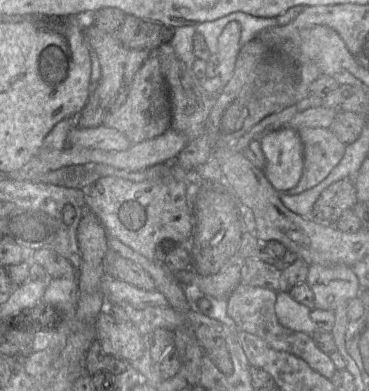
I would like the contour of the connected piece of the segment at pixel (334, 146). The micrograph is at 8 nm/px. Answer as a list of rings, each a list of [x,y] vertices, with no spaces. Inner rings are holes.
[[[305,127],[298,132],[303,144],[304,167],[298,184],[288,190],[290,195],[322,182],[341,161],[347,146],[329,128]]]

